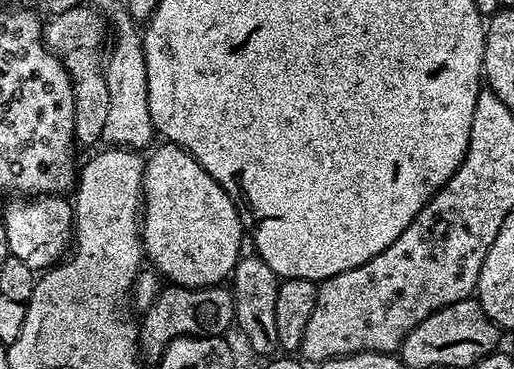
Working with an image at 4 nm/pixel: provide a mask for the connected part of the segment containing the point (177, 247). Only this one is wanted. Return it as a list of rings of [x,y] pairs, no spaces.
[[[166,142],[160,145],[151,157],[146,157],[143,166],[141,235],[146,259],[150,267],[172,285],[181,288],[209,288],[222,285],[234,272],[235,263],[244,251],[243,221],[239,219],[239,212],[227,191],[187,153],[187,149]]]

